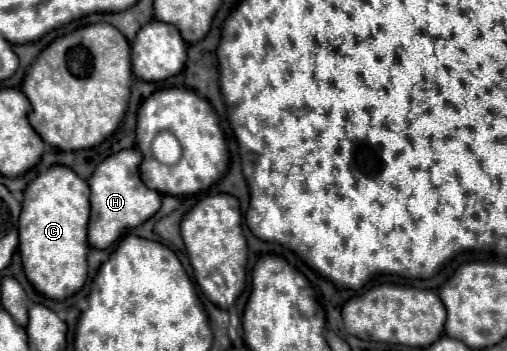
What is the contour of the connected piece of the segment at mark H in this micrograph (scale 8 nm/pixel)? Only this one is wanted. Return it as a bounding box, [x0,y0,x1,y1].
[89,148,161,250]

